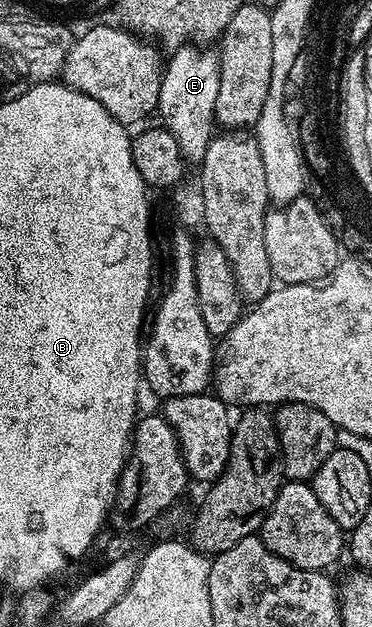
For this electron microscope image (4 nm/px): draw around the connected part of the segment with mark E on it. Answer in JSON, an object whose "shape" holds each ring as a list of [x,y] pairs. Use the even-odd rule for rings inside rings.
{"shape":[[[186,44],[172,51],[173,58],[164,63],[156,113],[161,114],[164,129],[179,140],[181,155],[186,163],[200,164],[205,160],[207,144],[215,137],[215,100],[219,96],[221,59],[209,48]]]}

